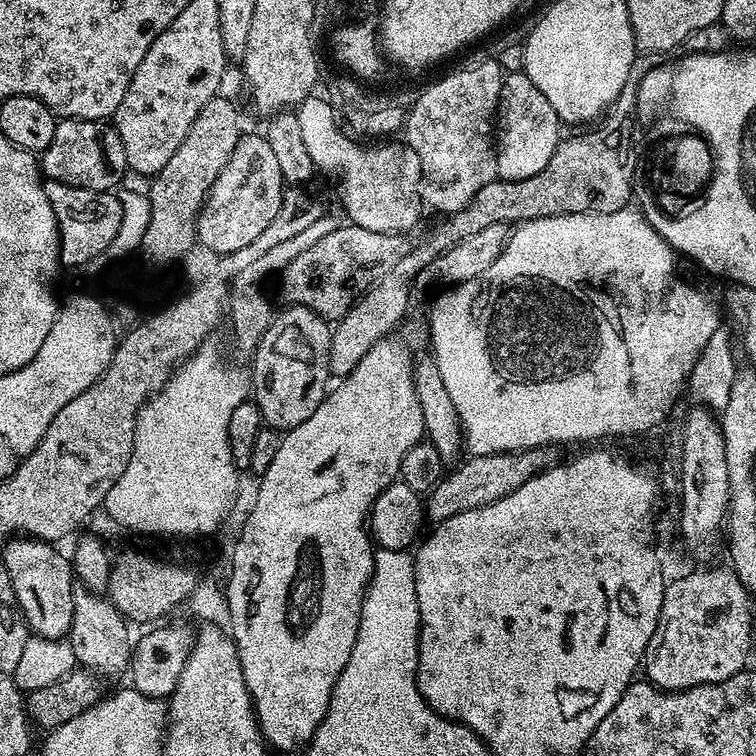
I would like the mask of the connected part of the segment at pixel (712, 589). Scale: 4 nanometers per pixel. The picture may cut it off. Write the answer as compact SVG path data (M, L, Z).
M708 566L705 567L703 570L696 570L700 572L688 572L685 576L680 576L677 578L676 581L669 583L667 587L664 589L664 601L662 602L662 610L660 611L660 617L658 618L658 626L654 630L654 634L650 638L650 642L646 646L646 650L644 651L644 659L642 661L642 672L645 672L647 683L656 685L657 688L665 691L665 692L684 692L687 688L697 688L698 686L702 686L703 684L717 684L718 682L726 682L726 678L730 678L734 674L738 674L739 672L745 671L746 665L744 664L748 660L748 651L752 648L752 600L750 597L750 590L743 584L742 581L738 578L738 574L733 572L731 567L724 566L724 568L716 568L717 566Z

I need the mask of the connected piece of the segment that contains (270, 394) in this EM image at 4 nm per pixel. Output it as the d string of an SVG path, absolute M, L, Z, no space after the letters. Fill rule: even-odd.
M291 304L281 309L271 317L271 324L265 329L264 337L251 357L250 384L264 424L277 430L287 430L306 422L306 418L310 418L310 414L314 414L324 401L329 387L328 359L333 329L329 321L309 308Z

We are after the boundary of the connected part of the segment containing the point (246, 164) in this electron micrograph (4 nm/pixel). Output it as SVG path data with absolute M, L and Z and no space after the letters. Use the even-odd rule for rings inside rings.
M264 134L241 135L238 146L234 146L234 154L230 154L230 162L226 162L222 174L208 191L208 197L200 208L200 216L196 219L196 234L199 243L217 257L228 255L232 251L242 249L242 246L249 245L273 221L282 204L285 187L281 167L278 166L277 157L270 148L270 142L266 136Z

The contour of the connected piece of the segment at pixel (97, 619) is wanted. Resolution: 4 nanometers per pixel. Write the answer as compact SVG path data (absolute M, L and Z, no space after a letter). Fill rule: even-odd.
M83 586L72 589L74 598L74 618L67 634L68 645L74 650L74 658L81 668L89 669L101 677L127 673L132 663L133 637L128 637L129 621L111 600L101 593L92 592Z

